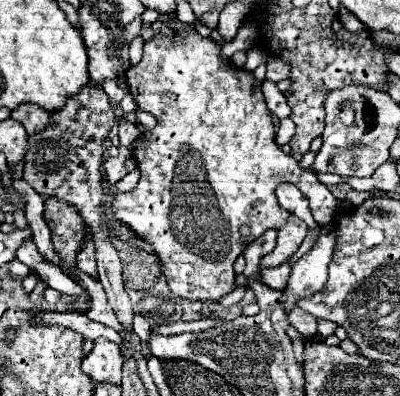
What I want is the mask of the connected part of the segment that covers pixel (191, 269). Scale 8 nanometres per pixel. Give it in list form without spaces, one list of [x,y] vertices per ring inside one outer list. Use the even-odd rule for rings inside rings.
[[[190,29],[190,31],[176,31],[172,37],[162,35],[162,33],[158,31],[158,33],[154,33],[152,39],[144,41],[142,59],[140,59],[140,63],[130,65],[130,69],[126,71],[126,83],[128,83],[128,89],[130,89],[130,93],[132,93],[132,97],[134,97],[138,109],[152,113],[158,123],[156,123],[156,127],[154,127],[152,131],[142,133],[142,135],[134,141],[134,145],[132,145],[132,153],[134,153],[134,157],[136,157],[136,161],[138,161],[138,167],[140,167],[140,181],[138,181],[138,187],[132,189],[132,191],[128,191],[128,193],[118,193],[116,199],[114,199],[114,203],[112,203],[112,205],[114,205],[114,215],[116,215],[116,219],[120,219],[122,223],[126,223],[136,235],[140,235],[142,239],[146,239],[148,243],[152,243],[152,247],[154,247],[154,251],[156,251],[156,255],[158,255],[158,259],[160,259],[160,263],[162,263],[160,271],[164,273],[170,291],[172,291],[176,297],[194,299],[194,301],[204,301],[204,303],[206,303],[206,301],[218,303],[222,297],[226,297],[228,293],[232,293],[232,289],[234,289],[234,267],[232,267],[232,265],[234,265],[236,257],[244,251],[244,247],[246,247],[250,241],[254,241],[256,237],[260,237],[264,231],[268,231],[268,229],[278,229],[278,227],[282,227],[282,225],[288,221],[290,213],[288,213],[286,209],[282,211],[282,207],[278,205],[278,199],[276,199],[276,195],[274,195],[276,185],[280,185],[280,183],[284,183],[284,181],[298,185],[298,189],[304,191],[306,197],[310,199],[312,215],[314,215],[314,219],[316,219],[322,227],[330,225],[330,221],[334,219],[334,213],[336,213],[336,209],[338,209],[338,205],[340,205],[340,201],[328,191],[328,187],[318,181],[318,177],[316,177],[316,173],[314,173],[312,169],[302,169],[300,163],[298,163],[292,155],[284,153],[284,151],[278,147],[278,143],[274,141],[272,113],[270,113],[268,107],[266,107],[266,101],[264,101],[264,95],[262,95],[262,83],[256,83],[254,73],[252,73],[252,71],[246,71],[246,69],[242,69],[242,67],[236,67],[236,65],[230,63],[228,59],[224,59],[224,61],[220,61],[220,59],[222,59],[222,47],[220,47],[212,37],[202,37],[196,29]]]

